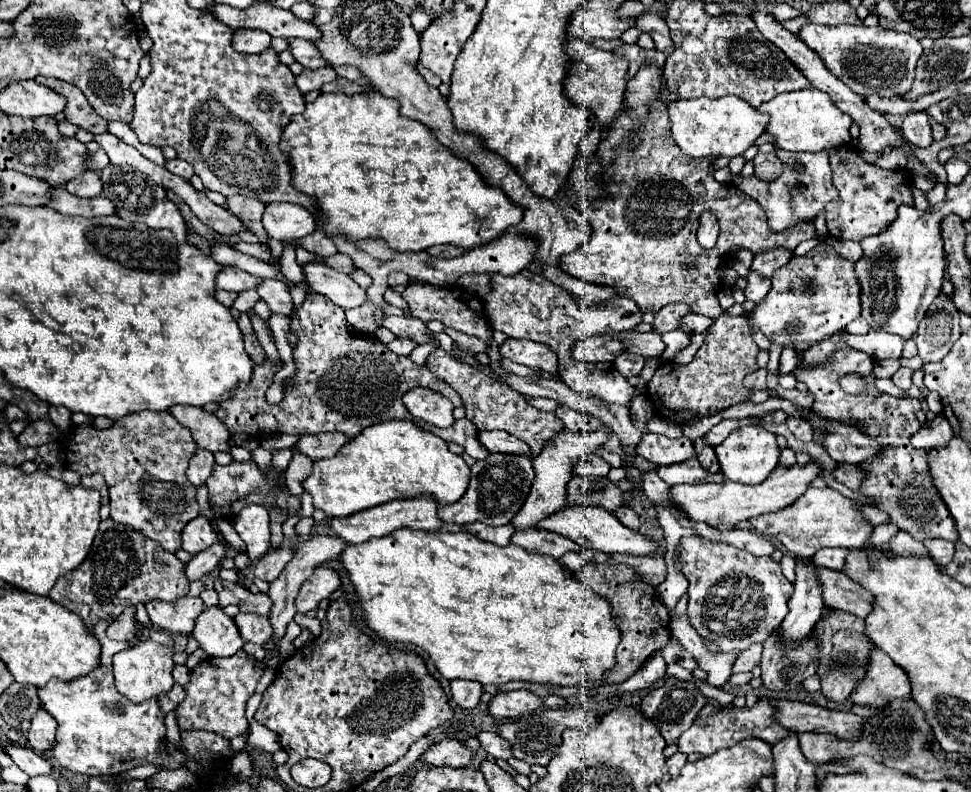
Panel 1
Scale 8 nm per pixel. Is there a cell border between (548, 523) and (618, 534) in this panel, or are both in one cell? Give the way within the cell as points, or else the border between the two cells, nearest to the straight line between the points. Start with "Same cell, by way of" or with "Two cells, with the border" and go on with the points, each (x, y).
Same cell, by way of (583, 530)

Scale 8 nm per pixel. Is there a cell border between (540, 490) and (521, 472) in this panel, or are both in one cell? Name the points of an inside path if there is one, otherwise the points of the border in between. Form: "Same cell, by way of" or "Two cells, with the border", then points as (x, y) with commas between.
Two cells, with the border (511, 524), (515, 515), (523, 508), (534, 481), (532, 458)

